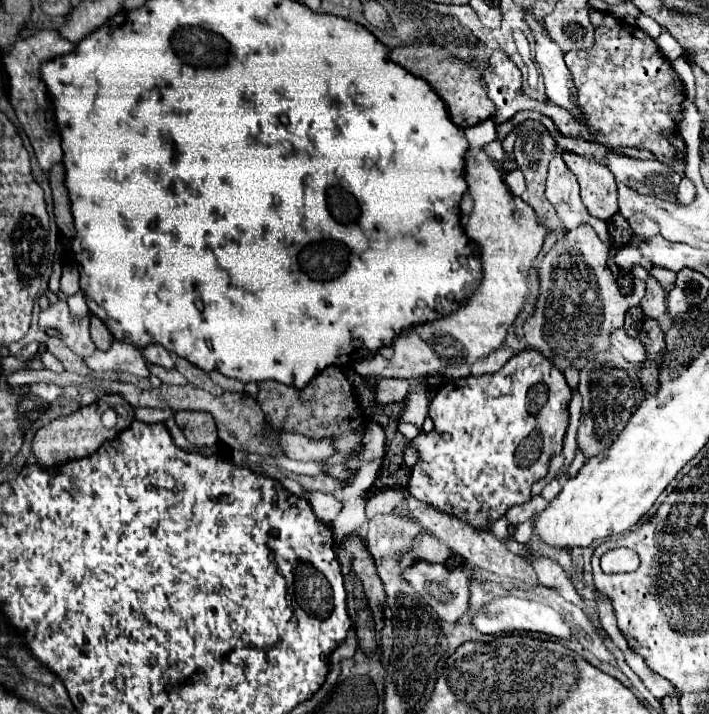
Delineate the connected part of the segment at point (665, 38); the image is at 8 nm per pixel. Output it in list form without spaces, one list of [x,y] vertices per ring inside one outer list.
[[[663,31],[657,38],[656,43],[664,57],[672,62],[680,57],[684,50],[679,43],[667,31]]]

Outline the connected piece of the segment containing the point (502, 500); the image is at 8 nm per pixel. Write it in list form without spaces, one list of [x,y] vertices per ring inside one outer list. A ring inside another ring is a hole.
[[[525,349],[521,351],[519,355],[511,357],[497,373],[491,373],[491,375],[469,375],[465,379],[455,379],[455,381],[449,381],[445,387],[441,387],[437,391],[437,395],[433,397],[431,405],[429,405],[429,411],[433,413],[433,423],[435,423],[435,431],[433,433],[421,433],[419,437],[415,437],[411,441],[411,445],[415,445],[419,449],[419,455],[421,455],[421,461],[411,469],[411,477],[409,477],[409,485],[405,487],[405,493],[411,495],[411,497],[417,497],[425,503],[431,503],[435,505],[437,509],[441,511],[447,511],[447,513],[455,513],[457,517],[469,521],[471,525],[475,527],[485,527],[491,519],[499,519],[507,513],[507,509],[511,509],[513,505],[519,505],[519,503],[527,503],[531,499],[531,485],[533,481],[539,481],[547,475],[547,469],[549,469],[549,459],[551,455],[555,453],[561,453],[563,449],[563,437],[565,437],[565,431],[567,431],[567,425],[569,425],[569,401],[571,401],[571,389],[569,385],[565,383],[565,377],[563,373],[539,351],[535,349]],[[441,431],[449,433],[451,439],[449,441],[443,441],[441,437]]]

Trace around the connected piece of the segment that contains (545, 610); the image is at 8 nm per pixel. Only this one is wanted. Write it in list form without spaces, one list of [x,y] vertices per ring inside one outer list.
[[[503,597],[503,599],[495,599],[495,601],[487,603],[481,609],[481,613],[471,617],[471,621],[477,627],[477,631],[483,635],[523,633],[525,631],[525,633],[543,633],[543,635],[555,637],[555,639],[573,639],[569,625],[561,619],[561,615],[557,611],[553,611],[551,607],[547,607],[543,603],[525,601],[525,599],[517,599],[517,597]]]

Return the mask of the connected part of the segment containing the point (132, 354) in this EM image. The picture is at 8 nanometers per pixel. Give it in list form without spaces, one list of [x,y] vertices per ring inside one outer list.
[[[113,341],[107,351],[97,349],[91,357],[85,357],[85,365],[91,371],[127,371],[137,377],[149,377],[141,351],[123,341]]]

